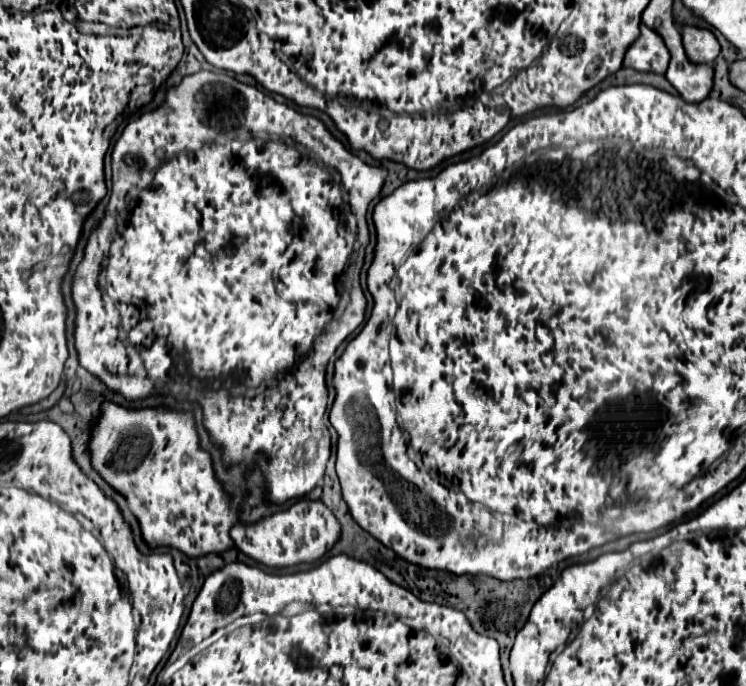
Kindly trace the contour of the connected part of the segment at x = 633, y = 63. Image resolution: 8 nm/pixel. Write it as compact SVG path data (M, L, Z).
M640 24L640 36L630 44L624 56L624 66L640 72L664 74L668 68L668 60L670 60L670 54L662 38L648 26Z

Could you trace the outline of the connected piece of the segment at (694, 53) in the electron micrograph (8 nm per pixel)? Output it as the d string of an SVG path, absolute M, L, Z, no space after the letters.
M684 26L680 32L682 32L684 50L686 50L686 56L690 58L690 62L694 62L694 64L712 64L718 58L720 44L710 30Z

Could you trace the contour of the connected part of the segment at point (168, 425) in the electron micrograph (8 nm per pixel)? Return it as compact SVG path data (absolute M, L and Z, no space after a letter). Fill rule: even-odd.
M104 402L90 450L94 470L126 496L140 522L142 536L152 548L172 546L188 556L232 548L228 532L238 522L238 516L214 478L210 454L198 446L192 414L164 408L126 410Z

